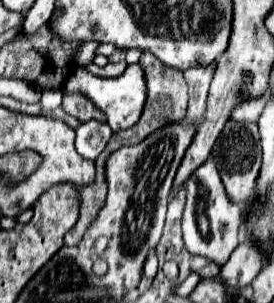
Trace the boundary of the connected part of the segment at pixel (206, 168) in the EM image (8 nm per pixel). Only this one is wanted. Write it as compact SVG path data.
M208 159L186 181L186 207L182 215L182 233L186 249L194 255L204 255L216 261L218 265L224 265L230 253L234 251L234 245L238 245L240 241L238 227L240 207L226 199L226 191L216 171L216 165L212 159Z

